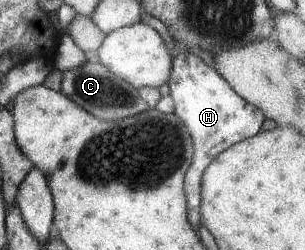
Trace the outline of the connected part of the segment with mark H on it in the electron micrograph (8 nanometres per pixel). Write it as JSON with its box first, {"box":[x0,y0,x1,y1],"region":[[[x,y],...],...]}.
{"box":[167,53,266,233],"region":[[[178,53],[175,56],[167,82],[170,85],[169,100],[173,104],[169,113],[174,113],[183,122],[194,143],[194,155],[183,180],[183,189],[187,200],[186,218],[197,233],[201,225],[201,178],[206,167],[228,147],[258,134],[266,118],[260,109],[242,100],[219,72],[208,66],[198,55]]]}

